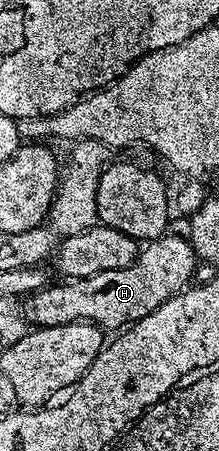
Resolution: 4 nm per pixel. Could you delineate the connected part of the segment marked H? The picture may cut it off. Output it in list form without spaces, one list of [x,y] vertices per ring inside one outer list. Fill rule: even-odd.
[[[187,236],[157,237],[139,250],[130,266],[98,271],[89,277],[64,283],[68,285],[45,285],[27,298],[26,317],[36,327],[58,327],[75,321],[87,321],[89,325],[98,325],[105,331],[120,331],[150,315],[150,311],[158,311],[158,307],[162,307],[162,303],[171,297],[183,293],[193,280],[191,277],[196,265],[198,258]]]

